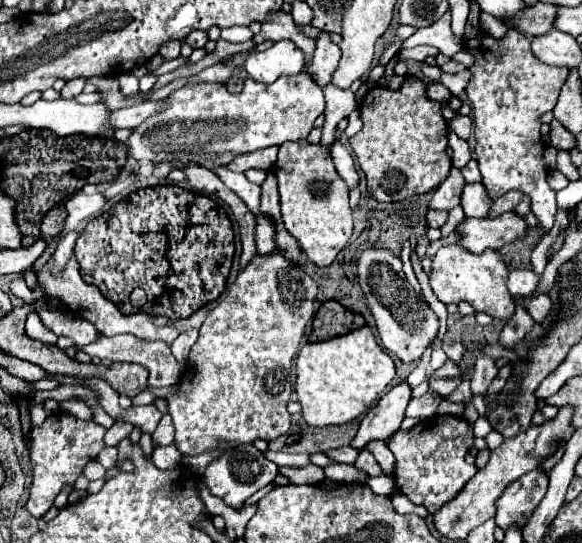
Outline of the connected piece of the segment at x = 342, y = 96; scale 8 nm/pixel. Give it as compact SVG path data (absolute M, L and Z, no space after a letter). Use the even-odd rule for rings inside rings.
M329 83L329 87L323 87L325 93L325 123L321 127L323 137L321 137L321 147L329 149L329 145L335 139L335 131L337 131L337 123L345 117L349 117L351 111L357 109L355 105L355 95L351 89L341 91L335 85Z

